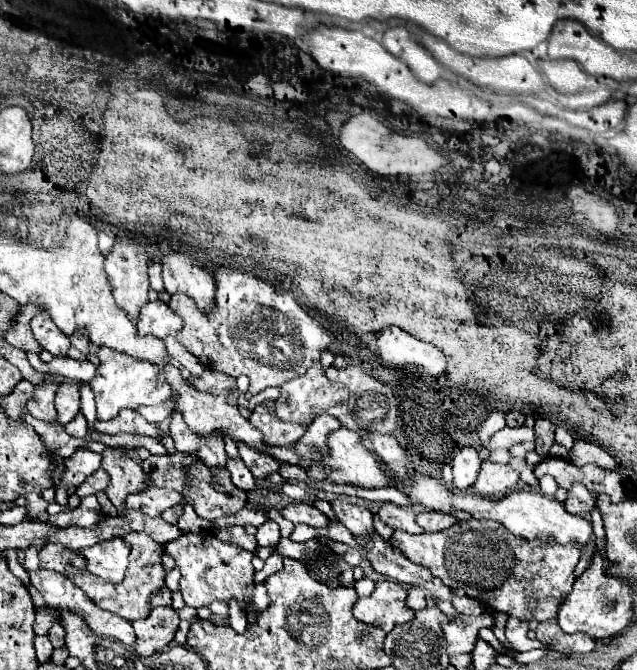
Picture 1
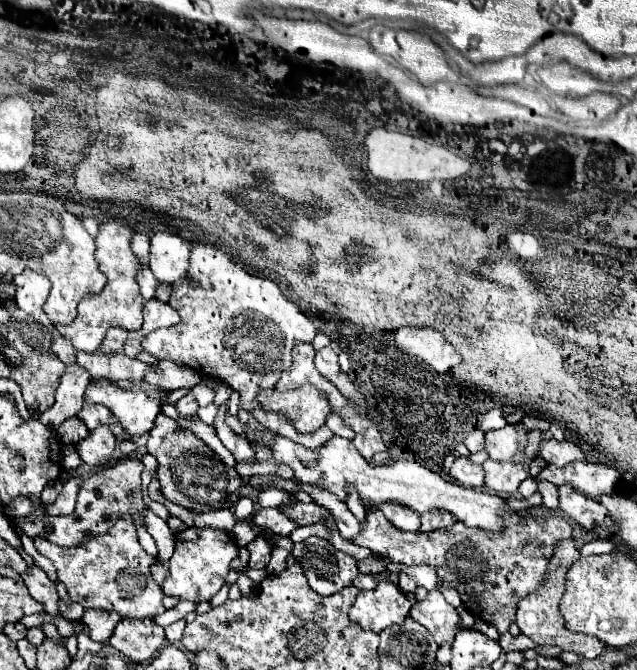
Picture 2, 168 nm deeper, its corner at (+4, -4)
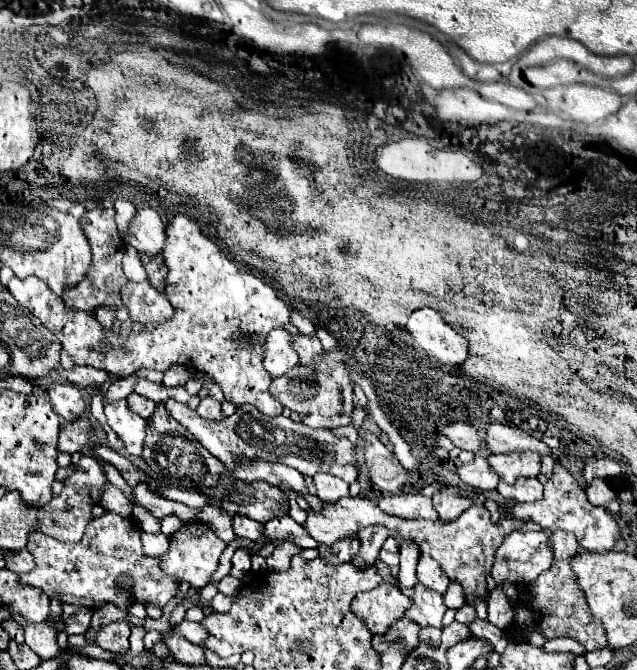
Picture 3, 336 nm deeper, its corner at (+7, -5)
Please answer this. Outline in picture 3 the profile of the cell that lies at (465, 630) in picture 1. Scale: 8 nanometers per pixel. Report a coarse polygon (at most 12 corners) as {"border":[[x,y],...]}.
{"border":[[415,583],[405,617],[441,629],[441,593]]}

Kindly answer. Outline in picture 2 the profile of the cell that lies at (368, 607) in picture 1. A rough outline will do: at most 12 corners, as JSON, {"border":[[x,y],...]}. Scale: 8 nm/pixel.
{"border":[[392,582],[360,592],[350,620],[382,632],[412,604]]}

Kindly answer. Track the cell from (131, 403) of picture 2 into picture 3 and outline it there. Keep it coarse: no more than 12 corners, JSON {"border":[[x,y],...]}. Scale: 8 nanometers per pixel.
{"border":[[127,401],[105,405],[109,427],[125,443],[125,453],[141,457],[147,419]]}

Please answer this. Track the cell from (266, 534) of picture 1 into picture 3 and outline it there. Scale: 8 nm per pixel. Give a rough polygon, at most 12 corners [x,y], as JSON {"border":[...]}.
{"border":[[237,549],[229,575],[241,579],[251,569],[251,555]]}

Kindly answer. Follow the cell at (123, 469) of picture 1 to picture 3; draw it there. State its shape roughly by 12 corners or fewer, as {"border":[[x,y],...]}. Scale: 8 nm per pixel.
{"border":[[85,417],[65,423],[57,451],[81,453],[91,447],[93,429]]}

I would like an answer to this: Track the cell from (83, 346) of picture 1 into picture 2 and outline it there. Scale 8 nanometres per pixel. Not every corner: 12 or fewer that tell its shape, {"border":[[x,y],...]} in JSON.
{"border":[[120,222],[100,226],[96,262],[108,278],[56,324],[76,352],[98,350],[111,327],[142,326],[140,258]]}

